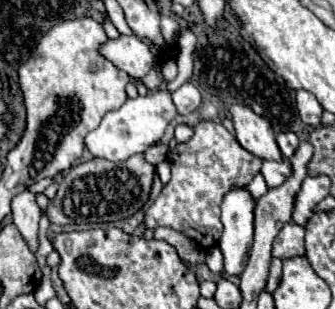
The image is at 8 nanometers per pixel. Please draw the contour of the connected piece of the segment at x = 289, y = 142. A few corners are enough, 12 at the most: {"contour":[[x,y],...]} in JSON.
{"contour":[[279,133],[277,145],[285,159],[299,147],[295,133]]}

